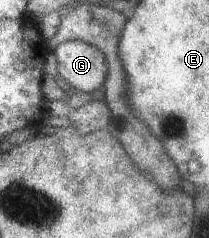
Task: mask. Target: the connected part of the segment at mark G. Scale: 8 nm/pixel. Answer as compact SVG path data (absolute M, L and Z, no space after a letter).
M81 40L64 41L53 51L58 60L58 75L79 92L103 88L107 77L105 56Z

